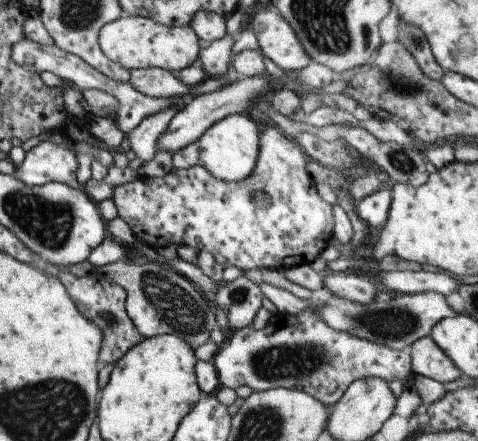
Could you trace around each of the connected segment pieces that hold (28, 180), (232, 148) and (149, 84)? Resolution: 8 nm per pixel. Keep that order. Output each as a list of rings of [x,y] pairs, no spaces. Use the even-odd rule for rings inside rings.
[[[69,137],[72,147],[64,148],[50,141],[40,141],[26,153],[24,162],[15,165],[14,176],[26,186],[42,186],[50,182],[68,184],[70,188],[82,188],[78,184],[78,161],[75,142]]]
[[[233,114],[216,122],[197,140],[200,150],[199,164],[202,164],[214,178],[230,182],[246,180],[252,174],[258,160],[262,127],[248,114]]]
[[[158,67],[130,71],[129,83],[134,90],[152,98],[186,97],[194,89],[178,80],[172,72]]]

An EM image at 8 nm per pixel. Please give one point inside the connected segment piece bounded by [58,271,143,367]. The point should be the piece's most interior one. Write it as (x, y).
(100, 300)

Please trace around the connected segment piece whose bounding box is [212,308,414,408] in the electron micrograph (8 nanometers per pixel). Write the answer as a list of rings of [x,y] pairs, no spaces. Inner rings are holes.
[[[306,308],[296,315],[276,312],[260,330],[254,330],[251,325],[237,329],[230,340],[225,341],[218,348],[214,358],[212,362],[215,362],[221,387],[236,389],[240,386],[248,386],[256,392],[278,387],[304,390],[306,394],[314,396],[328,408],[344,396],[344,392],[354,380],[370,376],[382,378],[386,382],[403,380],[407,384],[414,378],[411,354],[408,349],[391,349],[378,342],[362,340],[348,332],[332,330],[316,312],[312,312],[312,308]]]

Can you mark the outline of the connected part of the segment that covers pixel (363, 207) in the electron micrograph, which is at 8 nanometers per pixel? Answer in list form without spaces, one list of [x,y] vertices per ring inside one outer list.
[[[380,188],[378,192],[355,202],[355,212],[364,224],[380,230],[388,220],[388,210],[392,202],[392,192],[388,188]]]

